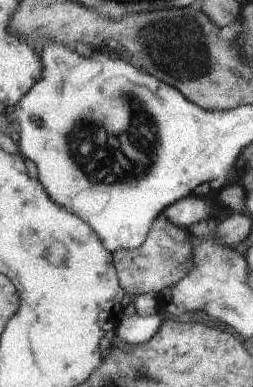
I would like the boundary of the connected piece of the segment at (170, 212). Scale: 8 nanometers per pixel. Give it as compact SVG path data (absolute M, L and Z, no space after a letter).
M191 195L167 207L162 215L176 227L186 229L190 224L202 221L214 212L213 202L209 197Z

